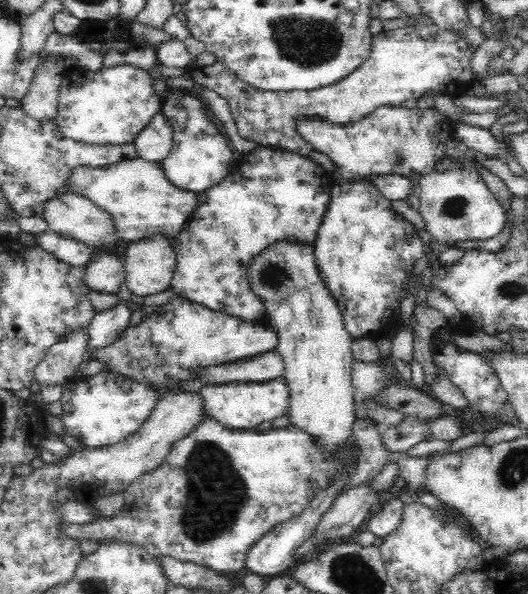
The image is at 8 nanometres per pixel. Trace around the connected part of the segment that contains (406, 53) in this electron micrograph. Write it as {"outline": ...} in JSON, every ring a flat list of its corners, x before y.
{"outline":[[411,23,395,30,381,31,373,36,370,55,353,72,335,84,315,90,273,92,261,90,243,82,222,62,193,67,185,72,193,82,214,90,229,103,238,133,260,146,275,147,308,156,312,146,299,134,301,118,316,118,329,124,346,125,357,122,379,106,405,104,411,98,421,98,427,91,445,91,468,74,468,64,475,49,464,38,450,30,425,25,415,29]]}

